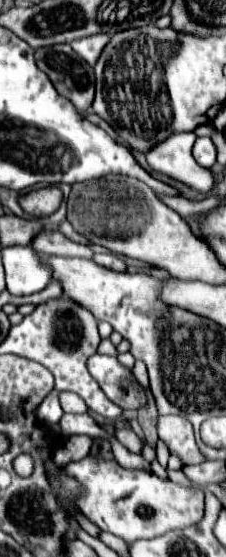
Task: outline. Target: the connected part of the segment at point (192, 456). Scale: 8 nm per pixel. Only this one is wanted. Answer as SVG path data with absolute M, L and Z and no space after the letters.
M178 415L158 417L158 437L162 443L166 443L172 455L180 457L182 467L200 465L206 461L204 453L198 449L194 441L194 429L190 421L186 421L184 417Z

